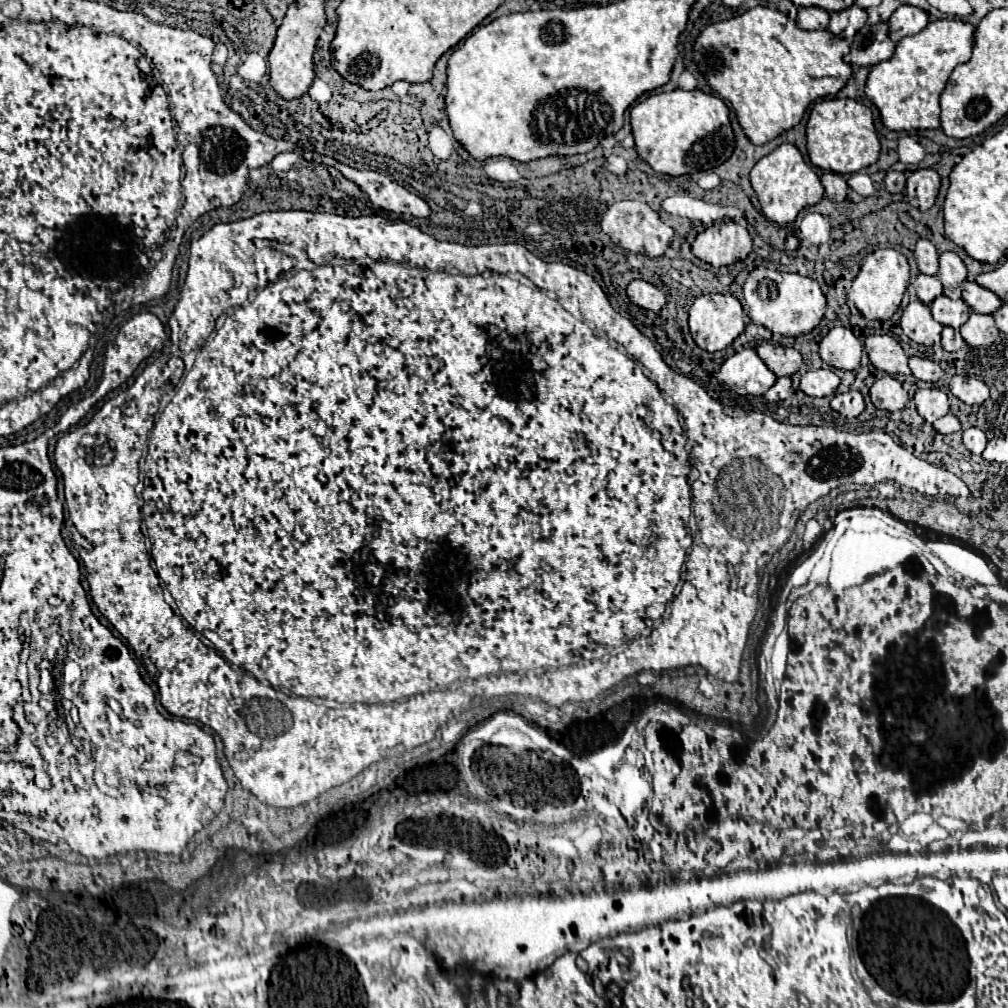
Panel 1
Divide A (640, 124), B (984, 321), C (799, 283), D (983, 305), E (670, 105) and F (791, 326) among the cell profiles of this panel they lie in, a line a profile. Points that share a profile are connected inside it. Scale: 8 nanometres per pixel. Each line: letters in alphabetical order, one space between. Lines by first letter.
A E
B
C F
D

